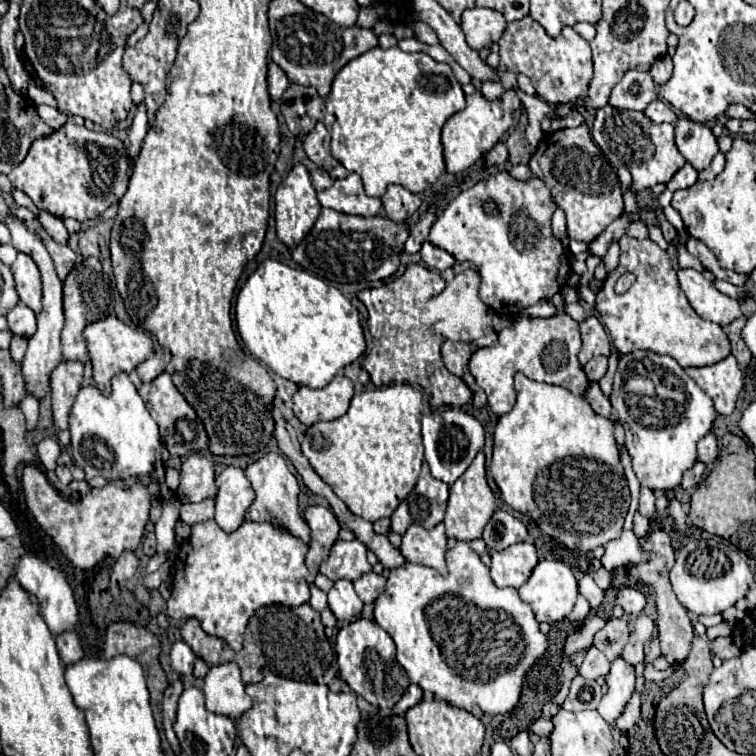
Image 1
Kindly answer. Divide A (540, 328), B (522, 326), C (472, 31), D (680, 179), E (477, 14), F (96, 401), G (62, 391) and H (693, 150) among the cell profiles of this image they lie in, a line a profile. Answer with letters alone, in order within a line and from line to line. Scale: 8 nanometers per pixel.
A B
C E
D
F
G
H

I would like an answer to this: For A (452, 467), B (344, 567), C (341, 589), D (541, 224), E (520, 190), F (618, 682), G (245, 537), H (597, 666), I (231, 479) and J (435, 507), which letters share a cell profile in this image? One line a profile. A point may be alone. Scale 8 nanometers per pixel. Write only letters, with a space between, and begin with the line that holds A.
A
B
C
D E
F
G
H
I
J

